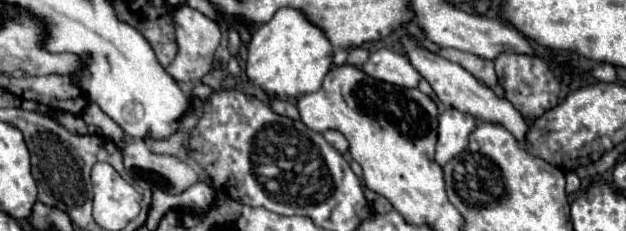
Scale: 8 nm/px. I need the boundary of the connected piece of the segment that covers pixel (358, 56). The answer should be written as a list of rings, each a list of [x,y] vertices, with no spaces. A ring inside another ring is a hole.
[[[351,48],[351,50],[349,50],[349,58],[347,58],[347,62],[359,68],[359,66],[363,66],[363,64],[367,62],[369,54],[371,54],[371,52],[369,52],[367,48]]]

